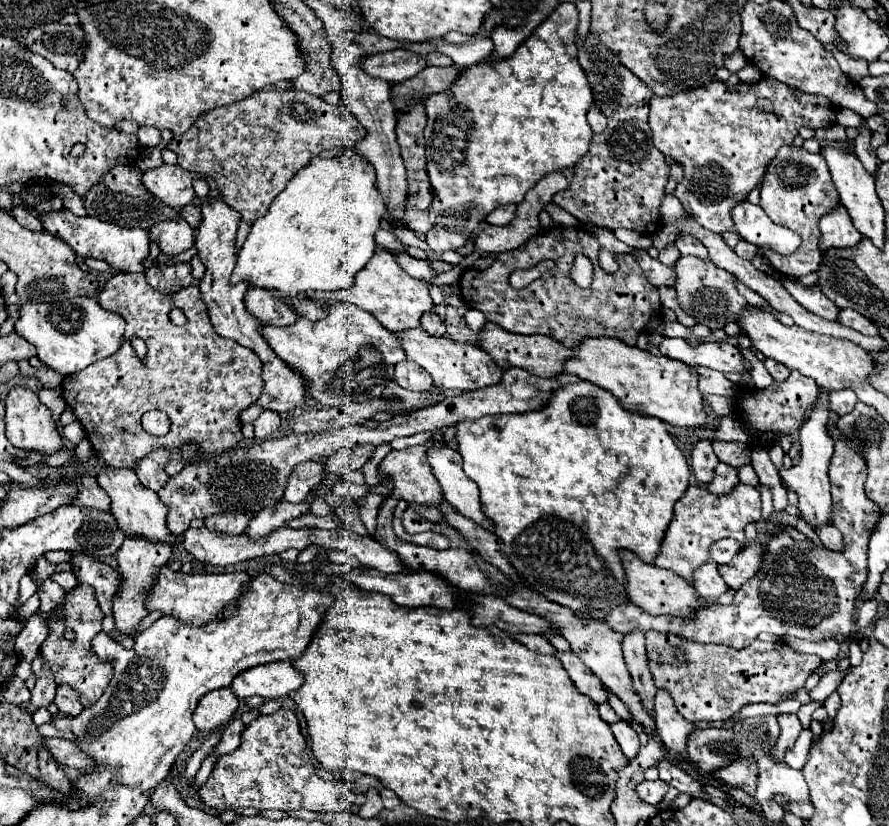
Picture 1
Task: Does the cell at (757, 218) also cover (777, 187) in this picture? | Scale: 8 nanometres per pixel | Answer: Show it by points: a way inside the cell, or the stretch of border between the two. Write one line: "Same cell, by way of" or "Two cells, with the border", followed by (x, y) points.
Two cells, with the border (759, 204), (761, 209), (775, 223), (792, 228), (802, 239), (801, 246), (789, 256), (765, 251)

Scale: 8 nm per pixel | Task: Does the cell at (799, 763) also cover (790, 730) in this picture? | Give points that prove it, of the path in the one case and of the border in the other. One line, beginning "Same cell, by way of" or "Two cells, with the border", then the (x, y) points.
Two cells, with the border (785, 762), (786, 752), (793, 748), (793, 745), (795, 744), (797, 737), (799, 737), (801, 731), (804, 729)

